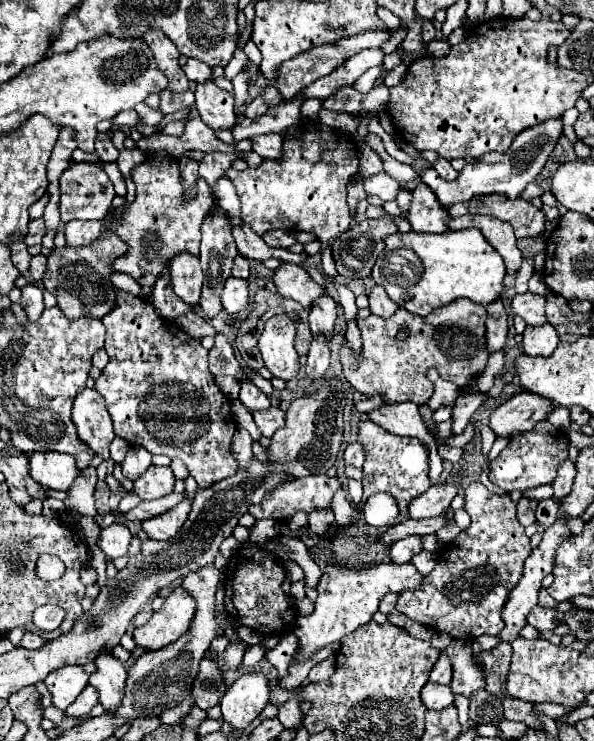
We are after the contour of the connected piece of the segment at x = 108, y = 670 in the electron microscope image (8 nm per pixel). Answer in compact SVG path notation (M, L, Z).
M110 654L98 656L96 666L98 666L98 670L90 676L90 684L96 688L98 702L104 706L104 710L114 712L114 708L118 708L118 704L122 704L128 672L122 666L122 662Z

